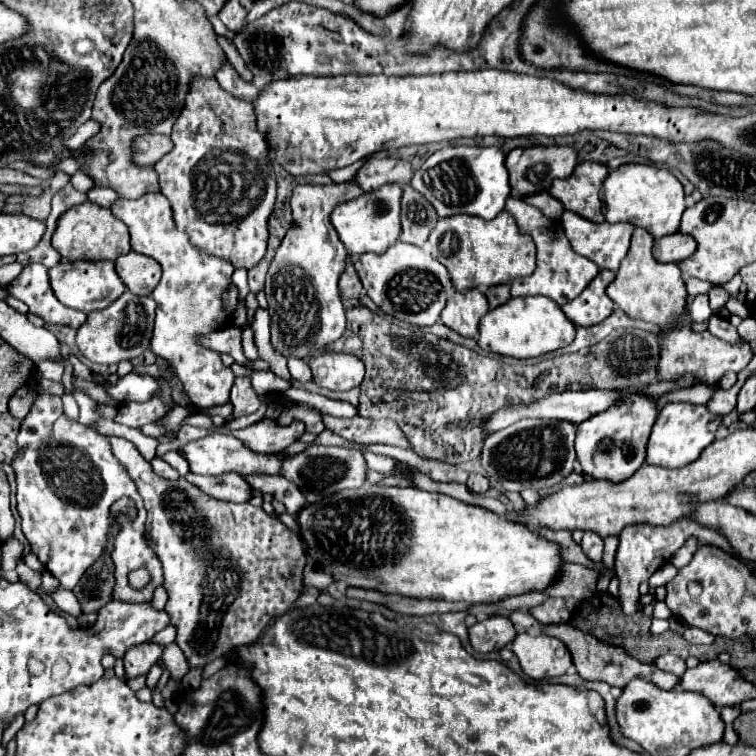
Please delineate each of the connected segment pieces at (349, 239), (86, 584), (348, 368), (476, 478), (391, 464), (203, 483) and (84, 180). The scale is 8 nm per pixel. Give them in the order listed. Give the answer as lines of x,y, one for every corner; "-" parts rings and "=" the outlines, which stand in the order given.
385,184
379,190
373,190
371,194
363,194
361,198
353,198
349,202
339,204
331,212
331,224
335,226
341,242
345,244
351,256
361,256
365,252
383,254
391,244
397,242
401,234
399,202
401,202
399,184
=
103,556
101,562
95,562
73,588
83,612
97,612
111,600
113,592
113,564
109,556
=
319,352
307,358
313,380
329,390
349,390
363,382
365,366
359,358
343,352
=
471,474
469,480
467,480
467,488
473,492
473,494
485,494
489,490
489,480
481,474
=
365,452
363,456
365,456
365,464
367,464
367,468
371,468
371,470
391,474
393,468
395,468
395,460
389,458
389,456
379,456
379,454
371,454
371,452
=
187,474
185,476
191,484
199,486
205,494
225,500
225,502
247,502
251,498
251,486
245,482
243,476
239,474
219,474
219,476
197,476
197,474
=
83,172
73,174
73,176
71,176
71,184
73,184
73,188
79,190
79,192
87,192
87,190
93,188
93,186
91,186
91,180
89,180
87,174
83,174

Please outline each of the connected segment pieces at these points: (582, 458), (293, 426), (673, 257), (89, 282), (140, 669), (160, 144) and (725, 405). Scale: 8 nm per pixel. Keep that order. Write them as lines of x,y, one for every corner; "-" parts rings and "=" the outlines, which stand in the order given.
619,390
619,400
613,406
577,426
575,450
583,474
589,474
591,478
607,478
611,482
621,482
623,478
635,474
635,470
645,462
647,440
657,414
659,408
655,398
643,392
=
263,418
249,428
235,430
235,438
239,438
249,450
257,454
277,454
293,444
305,432
303,422
291,422
289,426
279,426
271,418
=
675,232
675,234
667,234
659,240
655,240
653,246
653,254
659,262
681,262
685,258
689,258
697,248
697,242
683,234
683,232
=
99,260
99,262
59,262
49,270
51,286
57,296
57,300
69,308
81,310
85,314
93,310
105,310
111,306
123,292
125,284
115,272
115,264
111,260
=
139,644
139,646
131,646
131,650
127,650
127,654
123,656
125,662
125,678
137,678
143,676
151,670
151,666
161,658
163,646
157,644
=
145,134
135,138
133,144
133,160
139,166
153,166
163,158
167,152
171,152
173,142
169,136
157,136
157,134
=
735,384
729,390
717,390
715,396
709,402
709,408
719,416
731,414
735,410
735,406
737,406
737,392
739,392
739,384

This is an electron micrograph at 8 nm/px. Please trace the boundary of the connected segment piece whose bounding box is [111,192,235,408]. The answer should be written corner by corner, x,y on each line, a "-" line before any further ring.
151,192
135,200
117,198
111,204
111,212
127,224
131,248
139,254
151,256
163,268
161,282
151,294
157,302
155,330
151,336
153,354
169,362
195,406
211,408
225,404
229,400
235,374
221,362
221,354
205,348
199,338
221,330
229,322
221,296
231,286
235,266
225,258
199,252
199,248
189,242
189,236
177,230
171,204
159,192

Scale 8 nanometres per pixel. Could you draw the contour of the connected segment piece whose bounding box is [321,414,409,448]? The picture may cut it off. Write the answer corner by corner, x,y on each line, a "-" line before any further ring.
321,414
321,418
327,430
347,440
363,442
363,444
393,444
393,446
409,448
407,438
399,434
399,426
395,426
395,422
391,422
389,418
381,418
381,420
365,420
361,416
333,418
327,414

